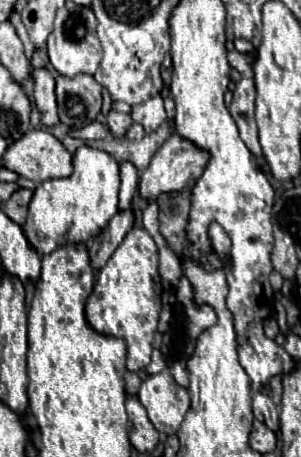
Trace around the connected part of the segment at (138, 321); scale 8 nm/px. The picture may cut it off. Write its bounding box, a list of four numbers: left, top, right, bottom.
[86,228,160,372]

